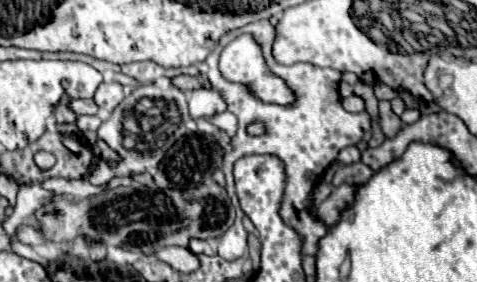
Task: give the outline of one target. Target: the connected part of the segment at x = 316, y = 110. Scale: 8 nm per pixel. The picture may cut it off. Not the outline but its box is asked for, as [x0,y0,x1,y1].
[207,20,371,262]

